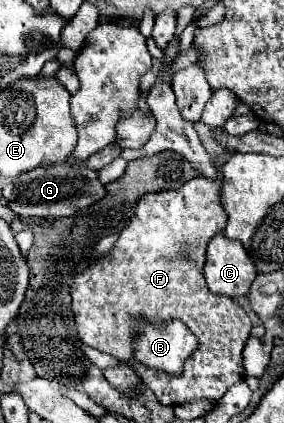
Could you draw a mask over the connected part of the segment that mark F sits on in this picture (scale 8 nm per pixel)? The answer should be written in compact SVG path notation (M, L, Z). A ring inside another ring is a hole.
M221 174L217 178L197 176L185 182L177 190L145 194L141 202L133 206L133 216L129 218L127 226L119 232L119 238L113 244L113 248L107 254L99 256L93 262L93 266L89 266L73 282L71 306L75 312L75 322L77 322L81 342L129 364L135 370L135 374L143 380L143 384L151 388L157 400L165 406L175 406L181 402L193 402L203 398L209 398L209 400L223 398L223 394L233 384L245 378L241 352L251 332L251 320L233 298L213 294L207 288L207 282L203 276L207 242L215 234L223 232L227 222L227 212L223 210L223 204L221 204L221 184L223 184ZM137 318L145 322L153 322L155 326L157 322L181 320L197 336L201 350L195 348L195 352L185 360L183 370L179 374L167 374L161 370L147 368L133 358L133 342L135 342L133 336L135 336L135 330L139 330L139 324L135 322Z

